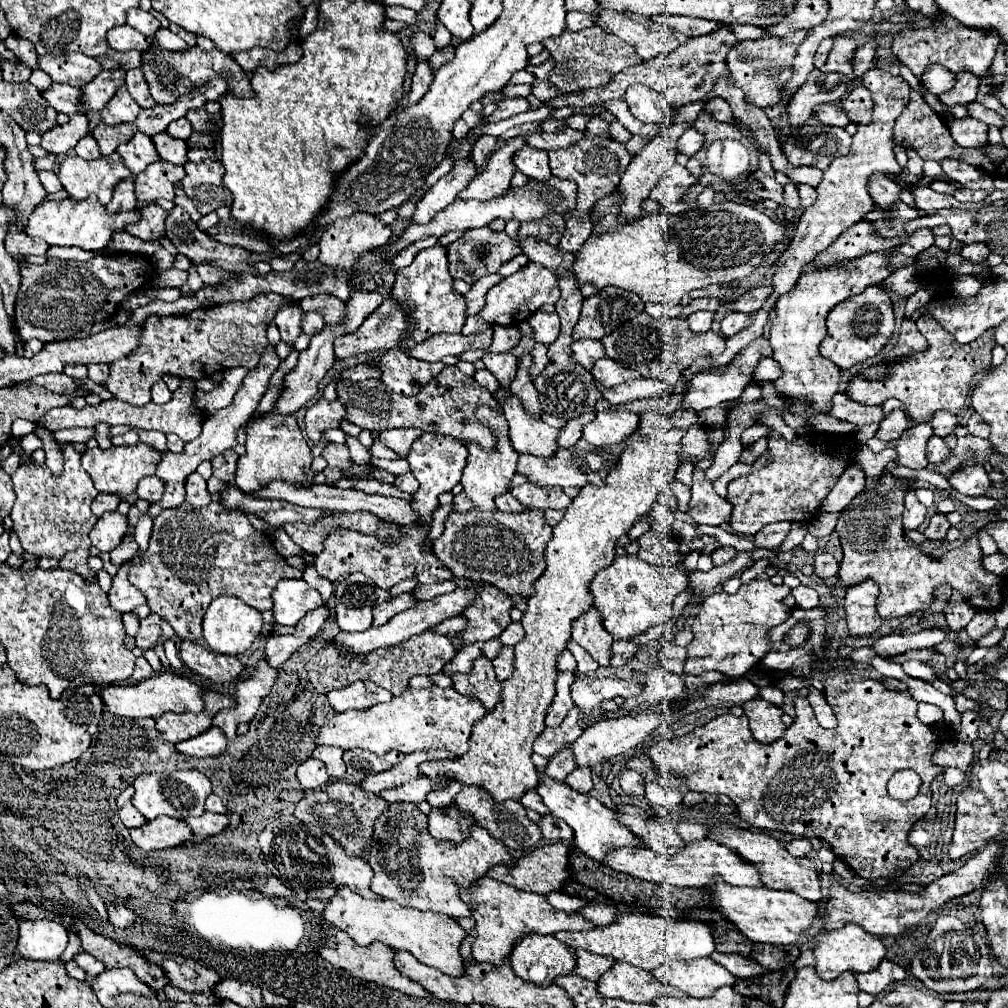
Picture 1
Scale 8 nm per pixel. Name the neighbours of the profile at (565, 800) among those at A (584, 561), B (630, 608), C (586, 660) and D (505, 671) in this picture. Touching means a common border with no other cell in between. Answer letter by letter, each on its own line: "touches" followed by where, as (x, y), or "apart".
A: touches (533, 763)
B: apart
C: apart
D: apart

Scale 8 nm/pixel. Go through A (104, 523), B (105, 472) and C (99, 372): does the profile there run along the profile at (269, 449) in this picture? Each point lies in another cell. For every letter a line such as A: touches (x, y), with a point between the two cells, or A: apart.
A: apart
B: apart
C: apart

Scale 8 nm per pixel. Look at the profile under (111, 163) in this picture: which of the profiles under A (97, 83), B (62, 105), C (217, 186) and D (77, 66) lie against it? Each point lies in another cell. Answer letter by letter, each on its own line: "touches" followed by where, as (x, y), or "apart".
A: apart
B: apart
C: apart
D: apart

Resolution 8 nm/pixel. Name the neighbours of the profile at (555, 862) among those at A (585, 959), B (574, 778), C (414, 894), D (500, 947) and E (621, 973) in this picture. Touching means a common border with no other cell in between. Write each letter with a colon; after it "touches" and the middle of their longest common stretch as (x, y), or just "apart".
A: apart
B: apart
C: touches (501, 864)
D: touches (514, 886)
E: apart

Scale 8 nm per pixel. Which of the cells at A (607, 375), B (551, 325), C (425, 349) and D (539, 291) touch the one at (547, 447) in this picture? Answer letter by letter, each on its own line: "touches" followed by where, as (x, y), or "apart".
A: apart
B: apart
C: apart
D: apart

